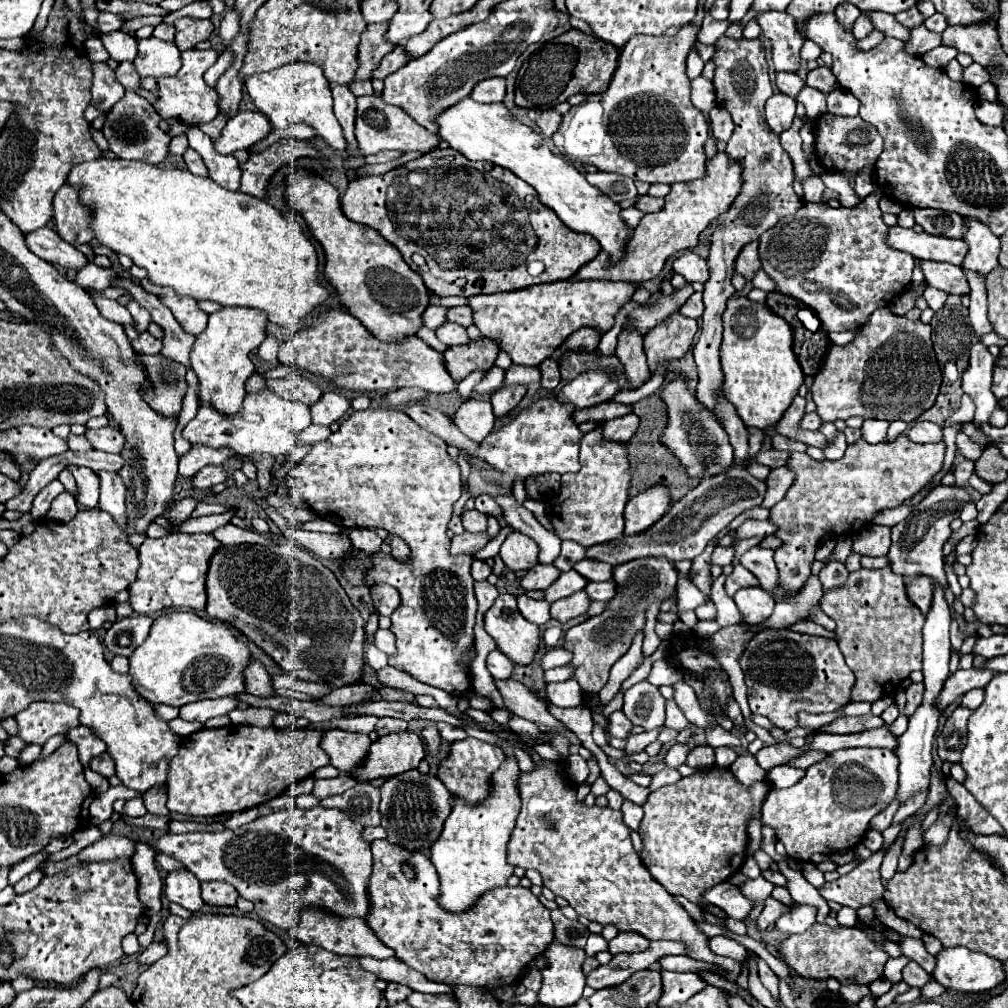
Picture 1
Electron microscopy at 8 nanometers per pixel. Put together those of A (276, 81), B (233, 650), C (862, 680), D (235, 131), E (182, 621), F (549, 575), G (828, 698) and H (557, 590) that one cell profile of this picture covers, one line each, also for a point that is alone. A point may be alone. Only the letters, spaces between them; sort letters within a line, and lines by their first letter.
A
B E
C
D
F
G
H

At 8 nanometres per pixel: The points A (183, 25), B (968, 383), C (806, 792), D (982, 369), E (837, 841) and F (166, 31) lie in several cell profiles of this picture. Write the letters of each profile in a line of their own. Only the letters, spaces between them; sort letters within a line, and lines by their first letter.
A
B D
C E
F

